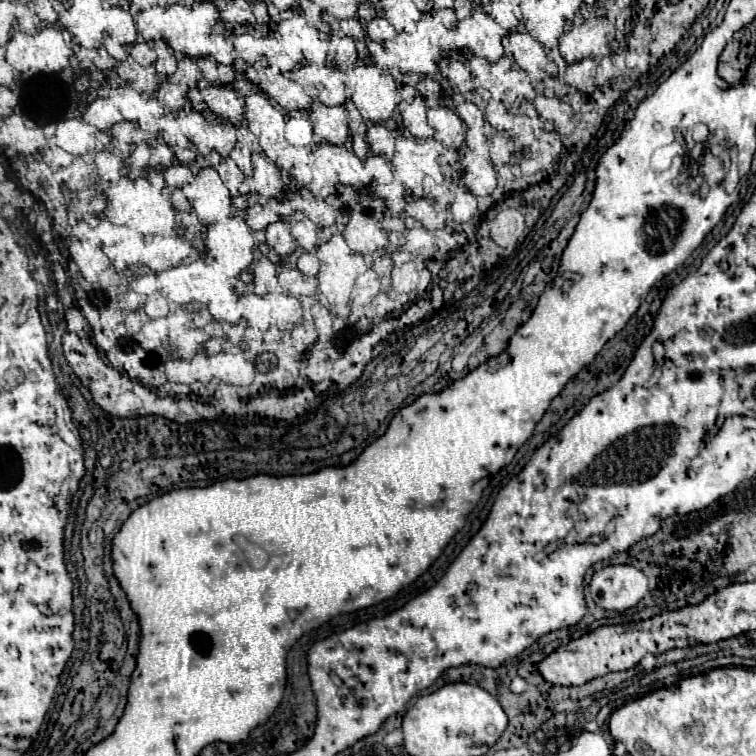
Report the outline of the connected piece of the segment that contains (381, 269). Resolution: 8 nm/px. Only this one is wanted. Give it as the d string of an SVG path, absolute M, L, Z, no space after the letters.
M384 254L374 260L372 268L380 277L390 277L390 268L392 268L392 259L390 255Z

